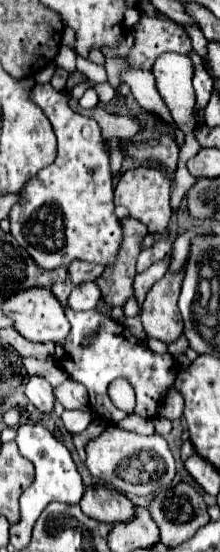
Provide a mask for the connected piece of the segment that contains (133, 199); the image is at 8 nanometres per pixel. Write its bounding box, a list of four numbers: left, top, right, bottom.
[114,167,172,233]

